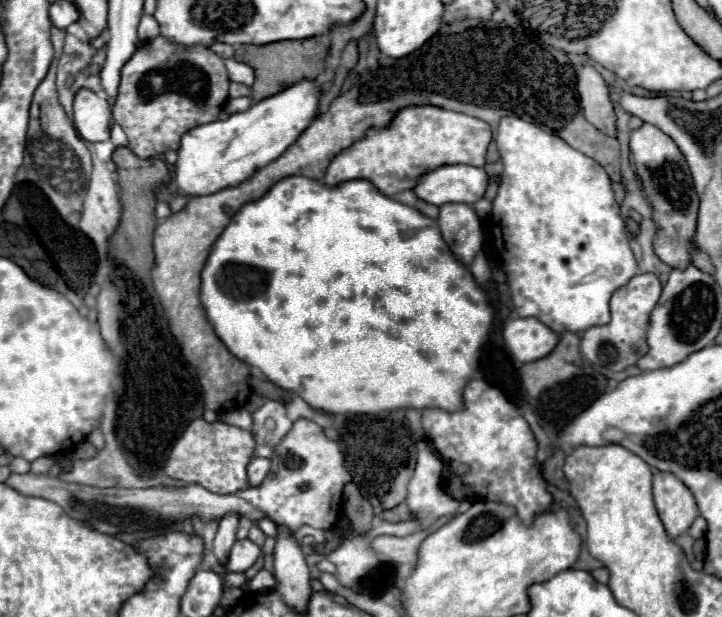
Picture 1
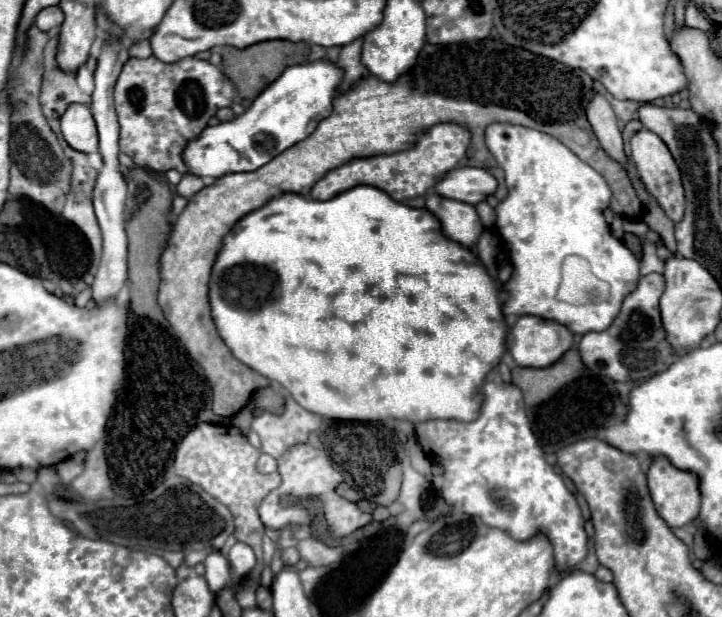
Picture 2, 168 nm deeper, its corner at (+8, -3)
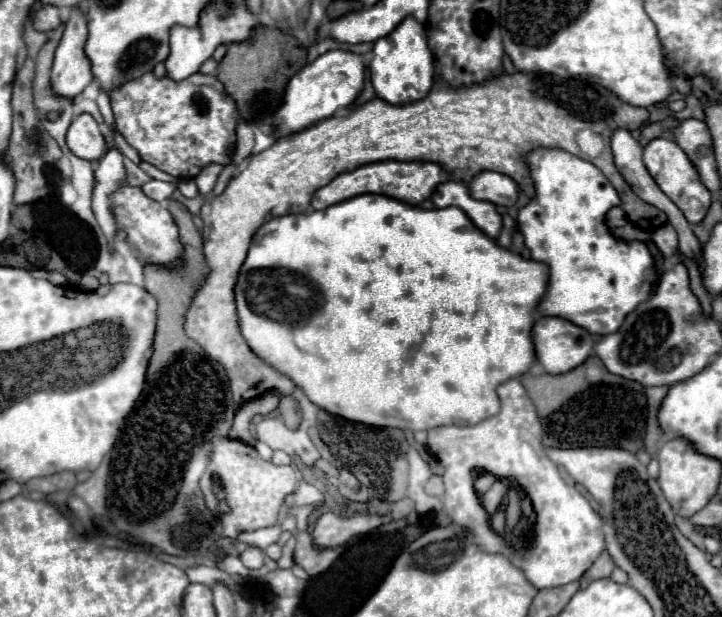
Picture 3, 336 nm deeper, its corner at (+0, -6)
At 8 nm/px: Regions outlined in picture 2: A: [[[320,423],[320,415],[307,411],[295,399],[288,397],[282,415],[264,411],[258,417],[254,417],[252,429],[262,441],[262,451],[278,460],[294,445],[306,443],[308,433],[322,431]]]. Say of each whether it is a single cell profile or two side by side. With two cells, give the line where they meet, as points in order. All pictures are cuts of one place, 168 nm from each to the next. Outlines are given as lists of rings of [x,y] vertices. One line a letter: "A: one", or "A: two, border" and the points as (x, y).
A: one

